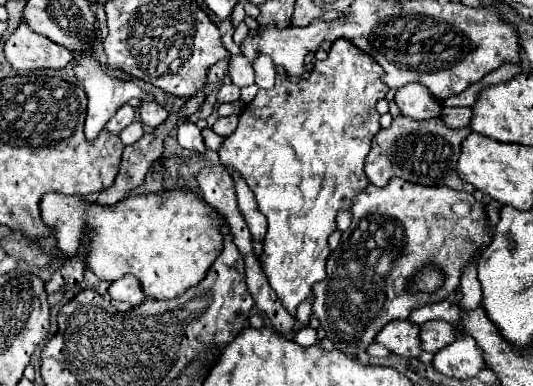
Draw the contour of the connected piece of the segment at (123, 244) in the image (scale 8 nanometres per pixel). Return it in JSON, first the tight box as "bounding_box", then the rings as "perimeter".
{"bounding_box":[42,190,222,300],"perimeter":[[[172,190],[148,196],[128,196],[114,206],[84,204],[78,196],[46,194],[42,200],[42,218],[54,226],[58,248],[66,258],[78,252],[78,232],[84,226],[92,230],[90,254],[86,266],[102,280],[118,280],[126,274],[138,278],[142,292],[152,300],[172,300],[196,286],[218,258],[222,236],[212,206],[190,190]]]}

